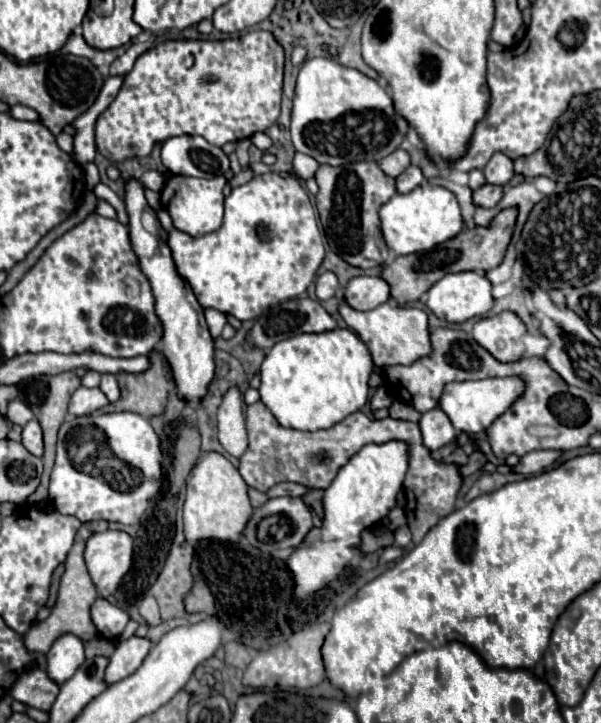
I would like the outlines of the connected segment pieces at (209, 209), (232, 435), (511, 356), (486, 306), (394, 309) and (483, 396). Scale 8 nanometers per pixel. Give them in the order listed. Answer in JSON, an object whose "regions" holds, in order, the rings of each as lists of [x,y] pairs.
{"regions":[[[[172,174],[168,178],[168,182],[164,184],[164,190],[160,192],[160,200],[162,200],[162,206],[170,214],[174,228],[182,230],[190,236],[202,236],[202,234],[218,230],[224,220],[224,208],[222,208],[224,182],[226,182],[224,176],[206,180],[206,178],[190,178],[190,176]]],[[[230,388],[218,408],[218,438],[226,452],[236,458],[240,458],[248,448],[248,430],[238,388]]],[[[500,312],[492,318],[482,318],[474,324],[472,336],[500,362],[518,360],[524,356],[522,336],[526,326],[514,312]]],[[[456,272],[446,274],[440,278],[428,292],[426,292],[426,306],[444,322],[460,324],[474,316],[484,316],[492,308],[492,284],[486,280],[482,272]]],[[[340,300],[340,314],[346,320],[348,328],[354,330],[366,342],[366,346],[372,352],[374,364],[378,368],[398,366],[398,364],[410,366],[412,362],[416,362],[416,358],[424,358],[432,352],[430,326],[428,326],[428,316],[424,310],[402,308],[402,306],[394,306],[390,302],[384,302],[374,310],[358,312]]],[[[486,378],[474,382],[450,382],[444,386],[438,408],[448,414],[456,430],[468,434],[482,434],[494,418],[498,418],[520,394],[524,392],[524,382],[520,378]]]]}

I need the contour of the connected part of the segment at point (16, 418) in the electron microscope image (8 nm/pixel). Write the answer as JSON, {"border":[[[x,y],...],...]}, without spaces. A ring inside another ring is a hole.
{"border":[[[12,400],[8,404],[8,418],[10,418],[10,422],[24,426],[26,422],[30,422],[34,418],[34,414],[22,400]]]}

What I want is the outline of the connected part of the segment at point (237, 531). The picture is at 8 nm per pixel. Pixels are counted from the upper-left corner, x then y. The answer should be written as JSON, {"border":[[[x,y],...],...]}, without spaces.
{"border":[[[216,452],[206,454],[200,464],[194,466],[186,480],[186,502],[184,502],[184,532],[188,542],[200,540],[222,540],[238,542],[244,538],[244,526],[252,518],[252,504],[248,498],[248,484],[240,472]]]}

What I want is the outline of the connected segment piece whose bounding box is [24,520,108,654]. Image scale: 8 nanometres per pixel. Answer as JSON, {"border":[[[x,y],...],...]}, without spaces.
{"border":[[[94,520],[94,522],[82,524],[80,532],[76,534],[76,540],[74,540],[72,550],[68,552],[68,558],[66,558],[66,572],[64,572],[64,576],[62,576],[60,592],[58,592],[58,602],[54,604],[52,614],[50,614],[44,622],[36,622],[36,624],[24,634],[24,636],[26,636],[26,642],[24,642],[24,644],[26,644],[26,648],[28,648],[30,652],[46,654],[46,652],[52,648],[52,644],[54,644],[60,636],[64,636],[66,632],[78,636],[78,638],[84,640],[84,642],[88,642],[88,640],[92,640],[92,638],[98,636],[98,630],[96,630],[96,626],[94,626],[94,622],[92,622],[92,618],[90,618],[90,606],[92,606],[92,602],[96,602],[98,592],[96,592],[96,586],[94,586],[94,582],[92,582],[92,578],[90,578],[90,574],[88,574],[88,570],[86,570],[86,564],[84,564],[84,546],[86,546],[86,542],[88,542],[88,538],[90,538],[92,534],[104,532],[106,528],[108,528],[108,522],[104,522],[104,520]]]}

